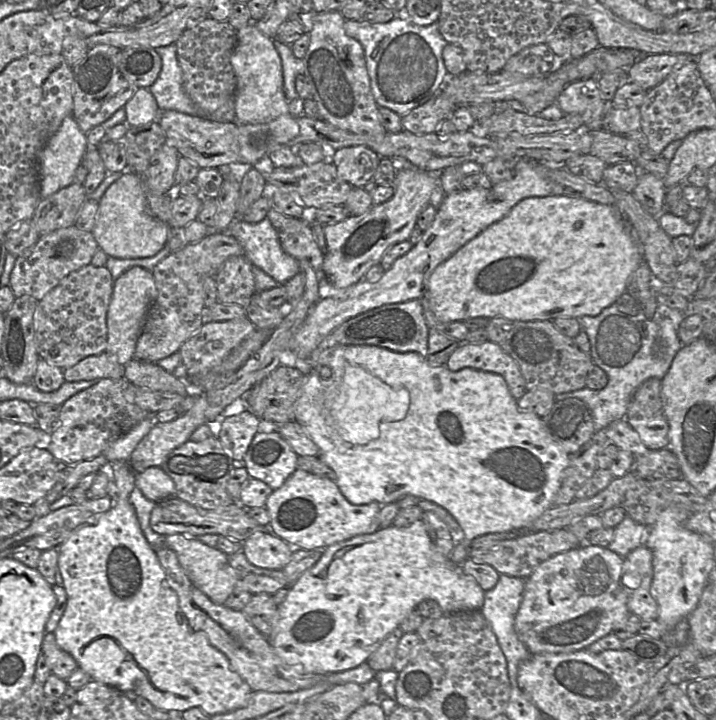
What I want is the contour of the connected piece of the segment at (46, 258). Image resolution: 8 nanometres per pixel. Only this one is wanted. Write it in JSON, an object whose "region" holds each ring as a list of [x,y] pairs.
{"region":[[[71,225],[51,233],[40,235],[37,242],[16,257],[10,275],[10,287],[15,297],[33,296],[41,300],[69,273],[90,264],[98,243],[91,231],[84,231]]]}

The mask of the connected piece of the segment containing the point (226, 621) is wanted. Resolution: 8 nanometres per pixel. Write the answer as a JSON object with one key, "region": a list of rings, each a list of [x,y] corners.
{"region":[[[164,545],[155,552],[165,571],[166,581],[176,592],[179,607],[186,616],[189,625],[195,631],[206,633],[210,643],[227,656],[232,669],[240,675],[253,691],[295,692],[317,685],[328,675],[306,673],[302,669],[286,664],[275,653],[268,639],[248,621],[242,611],[213,603],[192,583],[172,549]]]}

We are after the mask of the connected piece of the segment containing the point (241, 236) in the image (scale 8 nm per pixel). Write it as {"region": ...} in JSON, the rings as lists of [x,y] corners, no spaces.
{"region":[[[267,217],[258,223],[249,223],[234,218],[222,233],[236,238],[252,265],[263,270],[278,284],[284,284],[300,271],[299,261],[283,250],[279,240],[279,231]]]}

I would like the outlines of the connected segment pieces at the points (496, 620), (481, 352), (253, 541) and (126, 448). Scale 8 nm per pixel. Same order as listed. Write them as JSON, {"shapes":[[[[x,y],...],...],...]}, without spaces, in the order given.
{"shapes":[[[[500,574],[497,584],[492,589],[485,591],[484,604],[480,609],[480,612],[489,622],[506,658],[508,676],[509,679],[511,679],[512,685],[516,684],[519,664],[532,655],[526,646],[519,640],[514,628],[515,617],[523,598],[525,581],[526,579],[522,577]]],[[[460,343],[445,366],[451,371],[472,368],[501,375],[511,395],[518,400],[526,392],[525,379],[516,361],[497,343]]],[[[265,529],[246,539],[242,543],[242,551],[254,566],[282,570],[291,560],[293,547]]],[[[155,415],[145,418],[126,434],[111,442],[102,452],[102,455],[105,456],[109,463],[115,461],[128,462],[138,443],[150,432],[156,423]]]]}

